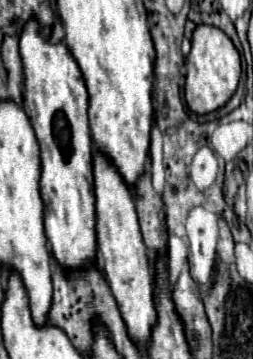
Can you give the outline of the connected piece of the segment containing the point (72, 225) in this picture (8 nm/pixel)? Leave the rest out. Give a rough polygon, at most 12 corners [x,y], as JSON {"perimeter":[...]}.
{"perimeter":[[32,19],[24,111],[60,267],[96,259],[88,91]]}

